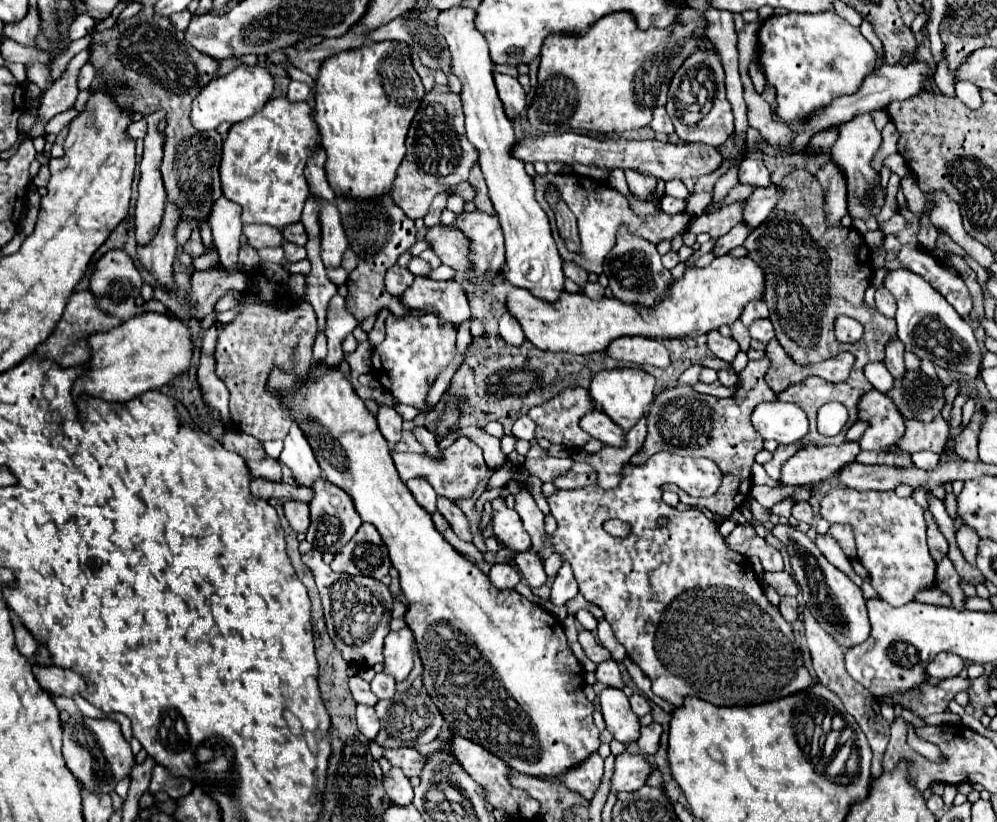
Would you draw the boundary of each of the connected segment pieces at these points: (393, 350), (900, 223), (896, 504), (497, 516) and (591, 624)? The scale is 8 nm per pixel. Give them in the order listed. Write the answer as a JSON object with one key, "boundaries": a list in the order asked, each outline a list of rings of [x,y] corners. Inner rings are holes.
{"boundaries":[[[[432,314],[418,318],[386,318],[386,340],[372,352],[372,368],[382,386],[392,392],[402,404],[414,406],[420,414],[426,414],[428,394],[438,376],[448,368],[456,356],[456,334],[452,324],[440,324]]],[[[894,214],[884,226],[880,226],[880,230],[884,232],[884,234],[892,234],[892,232],[900,232],[900,230],[906,230],[910,224],[908,224],[908,220],[902,216],[902,214]]],[[[832,488],[820,502],[820,514],[830,524],[854,526],[858,560],[868,570],[870,584],[884,602],[902,606],[902,602],[912,602],[918,592],[934,588],[936,562],[926,544],[924,510],[912,498],[898,498],[892,490],[858,492]]],[[[502,498],[492,500],[492,508],[494,508],[494,536],[498,538],[498,542],[510,550],[520,550],[520,552],[528,550],[530,538],[516,510],[510,510]]],[[[578,610],[578,612],[576,612],[576,620],[578,620],[586,630],[590,630],[590,632],[596,630],[596,624],[598,624],[598,622],[596,622],[596,618],[594,618],[588,610]]]]}

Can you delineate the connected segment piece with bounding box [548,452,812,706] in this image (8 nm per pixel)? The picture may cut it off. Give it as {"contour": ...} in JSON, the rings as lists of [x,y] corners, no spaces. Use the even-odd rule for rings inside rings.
{"contour":[[[669,452],[656,455],[646,466],[624,468],[622,482],[614,490],[588,486],[580,490],[558,490],[548,498],[550,512],[558,522],[552,544],[564,562],[572,566],[580,594],[604,610],[630,660],[650,678],[652,692],[674,706],[682,706],[686,696],[698,696],[718,706],[764,704],[812,686],[792,626],[768,602],[750,560],[734,552],[718,532],[718,524],[701,511],[680,512],[662,500],[660,486],[664,484],[676,484],[692,496],[710,496],[718,490],[720,478],[720,468],[712,460],[684,458]],[[608,518],[628,522],[630,534],[626,538],[614,538],[604,532],[602,524]],[[662,518],[666,524],[660,524]]]}

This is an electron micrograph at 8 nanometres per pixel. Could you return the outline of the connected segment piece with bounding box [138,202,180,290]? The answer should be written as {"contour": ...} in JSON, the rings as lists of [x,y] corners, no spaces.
{"contour":[[[166,202],[158,234],[152,238],[152,242],[148,242],[148,246],[138,248],[140,262],[156,276],[160,286],[164,286],[166,290],[174,290],[172,262],[178,252],[178,240],[176,240],[178,222],[180,222],[180,210],[176,210],[172,202]]]}

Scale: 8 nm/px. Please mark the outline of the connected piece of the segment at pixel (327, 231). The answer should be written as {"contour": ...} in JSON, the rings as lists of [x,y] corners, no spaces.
{"contour":[[[320,198],[314,200],[320,206],[320,248],[324,266],[340,266],[342,254],[348,248],[348,240],[340,222],[340,212],[332,202],[320,202]]]}

